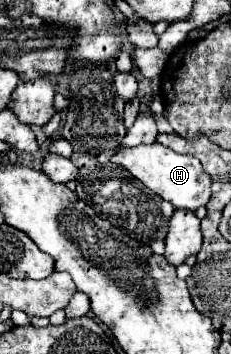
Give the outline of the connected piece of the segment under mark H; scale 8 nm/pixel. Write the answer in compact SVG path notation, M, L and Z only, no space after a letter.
M151 143L151 145L135 145L135 147L119 147L119 151L111 157L113 163L127 169L135 179L139 179L145 187L149 187L159 197L171 201L177 209L191 209L197 211L197 207L207 205L211 197L211 177L203 171L199 159L191 155L179 155L173 149Z

